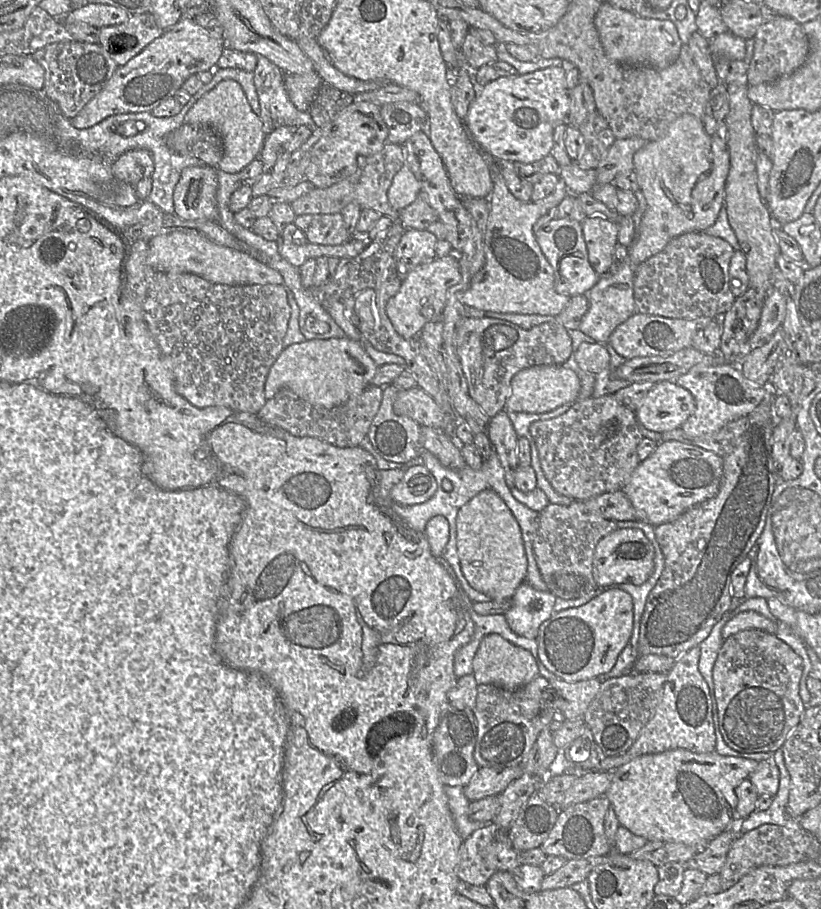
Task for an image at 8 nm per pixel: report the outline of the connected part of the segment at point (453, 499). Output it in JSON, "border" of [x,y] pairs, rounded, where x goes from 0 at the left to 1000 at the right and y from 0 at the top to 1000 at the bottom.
{"border":[[[518,494],[512,495],[510,502],[516,507],[516,513],[526,520],[532,530],[532,537],[529,543],[518,552],[504,554],[499,557],[487,556],[480,552],[475,547],[475,540],[477,536],[484,532],[491,524],[492,517],[490,516],[473,516],[462,518],[462,531],[460,531],[460,545],[463,553],[465,553],[465,559],[476,562],[492,575],[495,575],[499,581],[508,585],[518,584],[520,574],[529,568],[536,567],[544,571],[547,575],[547,592],[540,604],[538,614],[541,614],[549,625],[552,626],[554,634],[563,646],[568,651],[575,662],[593,662],[598,658],[592,653],[583,651],[577,648],[571,640],[568,638],[560,623],[560,616],[557,608],[557,565],[559,560],[569,553],[574,548],[583,543],[591,538],[599,538],[613,549],[615,554],[625,564],[626,569],[631,573],[637,593],[638,600],[641,601],[641,594],[647,596],[649,595],[655,583],[655,567],[657,563],[649,562],[642,559],[639,556],[631,552],[625,545],[615,529],[615,517],[611,514],[609,506],[604,497],[599,494],[594,505],[588,506],[587,512],[583,516],[576,516],[566,512],[562,517],[552,518],[541,514],[536,507],[523,496]]]}

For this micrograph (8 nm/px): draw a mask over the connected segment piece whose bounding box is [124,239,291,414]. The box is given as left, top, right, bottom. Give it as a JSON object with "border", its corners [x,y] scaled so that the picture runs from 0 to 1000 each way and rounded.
{"border":[[[172,263],[156,265],[153,271],[153,287],[151,290],[151,312],[160,327],[168,333],[174,350],[190,374],[197,389],[203,394],[210,406],[213,430],[239,448],[274,447],[292,453],[313,455],[324,443],[322,435],[322,424],[325,411],[336,397],[345,382],[345,372],[348,367],[353,349],[353,337],[350,330],[350,319],[347,314],[290,314],[258,311],[248,306],[234,300],[210,300],[199,299],[185,295],[179,289],[181,265]]]}

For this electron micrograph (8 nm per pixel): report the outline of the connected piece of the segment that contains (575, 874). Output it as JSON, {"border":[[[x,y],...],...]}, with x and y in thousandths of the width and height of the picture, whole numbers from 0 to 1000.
{"border":[[[736,941],[691,946],[678,958],[663,965],[659,979],[695,976],[698,972],[711,969],[726,953],[738,949],[741,944],[742,941]]]}

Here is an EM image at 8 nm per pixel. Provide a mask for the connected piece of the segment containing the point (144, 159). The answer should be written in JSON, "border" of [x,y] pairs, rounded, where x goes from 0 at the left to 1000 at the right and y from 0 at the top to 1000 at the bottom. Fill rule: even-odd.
{"border":[[[175,164],[153,166],[136,182],[138,193],[162,206],[173,197],[183,196],[186,188],[184,169]]]}

